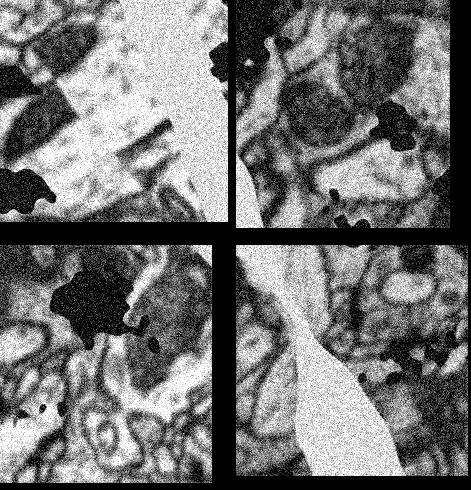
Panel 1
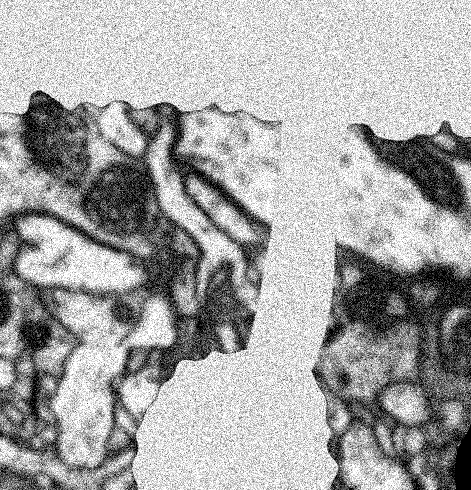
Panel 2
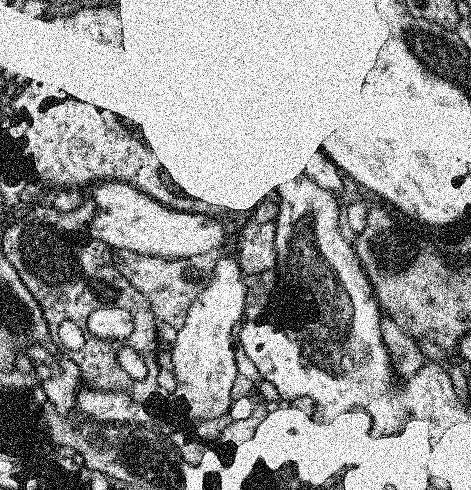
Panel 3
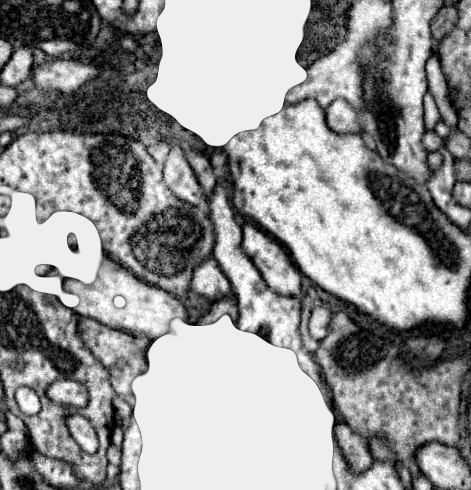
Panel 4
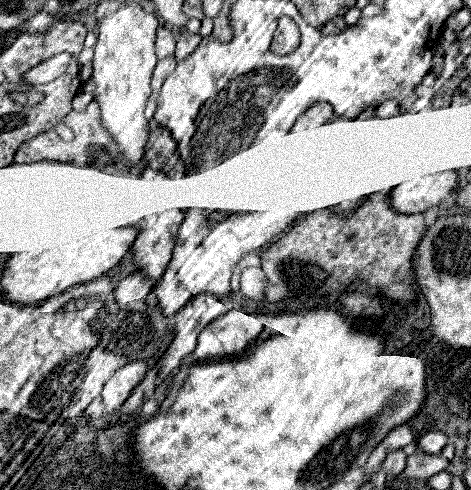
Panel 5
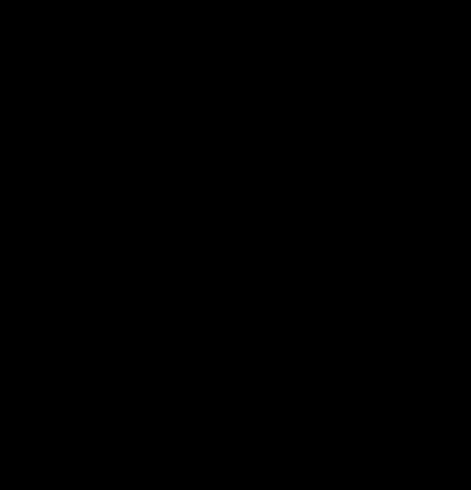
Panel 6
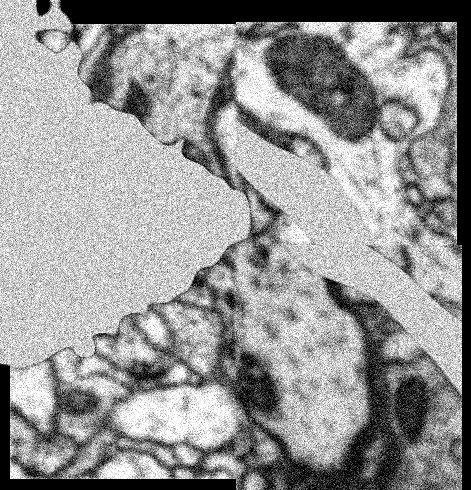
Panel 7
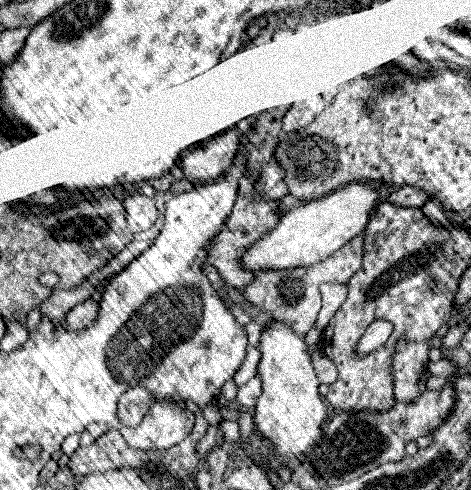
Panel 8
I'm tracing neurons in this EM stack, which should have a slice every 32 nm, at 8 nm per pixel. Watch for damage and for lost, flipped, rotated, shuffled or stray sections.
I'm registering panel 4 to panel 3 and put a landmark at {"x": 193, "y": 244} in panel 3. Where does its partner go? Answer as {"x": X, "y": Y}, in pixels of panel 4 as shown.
{"x": 157, "y": 322}

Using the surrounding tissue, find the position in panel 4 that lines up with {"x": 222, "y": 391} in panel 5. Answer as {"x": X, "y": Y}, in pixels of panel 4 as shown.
{"x": 278, "y": 206}

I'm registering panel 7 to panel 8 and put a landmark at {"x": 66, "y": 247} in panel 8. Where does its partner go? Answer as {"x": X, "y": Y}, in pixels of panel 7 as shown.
{"x": 428, "y": 429}

